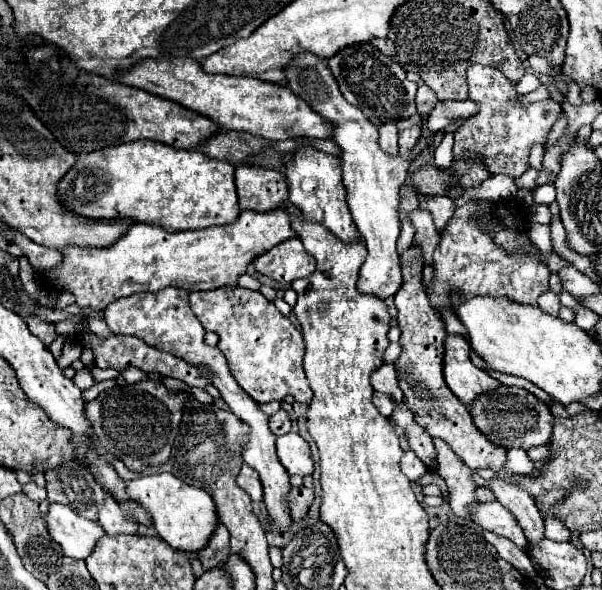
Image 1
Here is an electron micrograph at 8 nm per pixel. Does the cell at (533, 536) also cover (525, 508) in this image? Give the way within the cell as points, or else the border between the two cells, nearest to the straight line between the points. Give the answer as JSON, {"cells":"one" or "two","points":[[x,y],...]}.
{"cells":"one","points":[[528,522]]}

